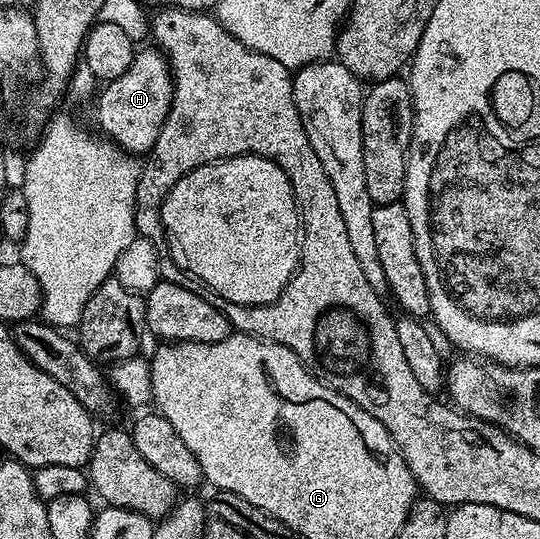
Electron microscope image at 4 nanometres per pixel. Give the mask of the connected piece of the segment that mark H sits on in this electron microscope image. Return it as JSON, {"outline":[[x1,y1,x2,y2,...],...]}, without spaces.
{"outline":[[149,45,146,51,138,50,129,68,119,78,108,80,100,91,96,96,97,123,102,128,98,128,117,146,130,153,148,152,173,100,173,76,168,58,153,45]]}

